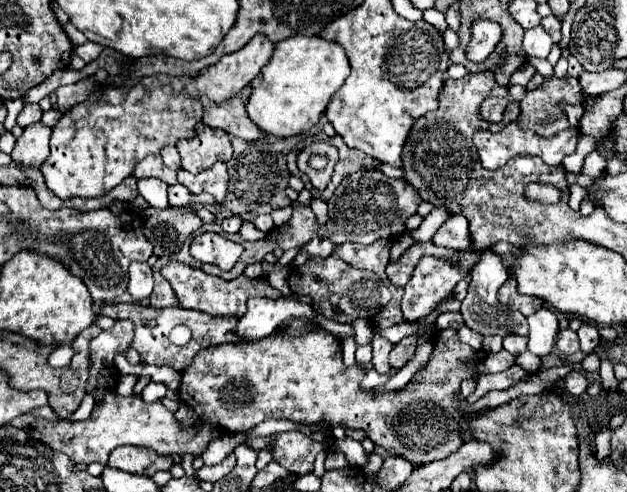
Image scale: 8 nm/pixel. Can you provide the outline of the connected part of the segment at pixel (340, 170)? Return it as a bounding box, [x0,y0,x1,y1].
[328,135,378,189]

